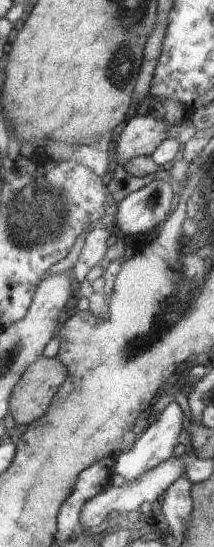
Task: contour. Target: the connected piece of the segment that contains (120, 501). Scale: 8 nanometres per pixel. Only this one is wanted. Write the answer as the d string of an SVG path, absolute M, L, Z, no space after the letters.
M184 455L176 459L169 459L167 462L161 464L159 468L151 470L149 474L145 474L145 476L133 480L133 482L125 483L122 487L112 486L105 492L102 492L97 498L90 500L85 505L85 508L83 508L83 524L85 524L85 528L89 530L91 528L95 529L99 524L105 522L107 518L109 519L109 516L111 516L115 510L125 514L129 522L137 522L137 510L139 506L143 506L145 502L150 502L157 507L157 500L159 500L175 482L187 475L187 462L183 460L183 457Z

